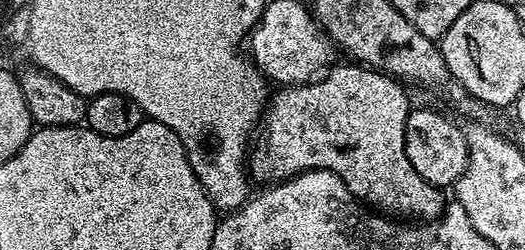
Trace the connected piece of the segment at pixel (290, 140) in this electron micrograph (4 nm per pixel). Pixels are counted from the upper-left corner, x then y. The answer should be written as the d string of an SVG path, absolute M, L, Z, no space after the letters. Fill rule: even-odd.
M366 65L339 66L332 66L326 74L310 83L287 85L276 90L279 91L276 95L274 92L265 111L267 135L260 134L249 151L250 178L271 185L305 171L328 171L341 177L349 193L353 193L360 203L388 216L414 217L419 221L439 218L445 206L444 192L425 181L425 177L409 165L409 153L405 153L408 88L400 80Z

